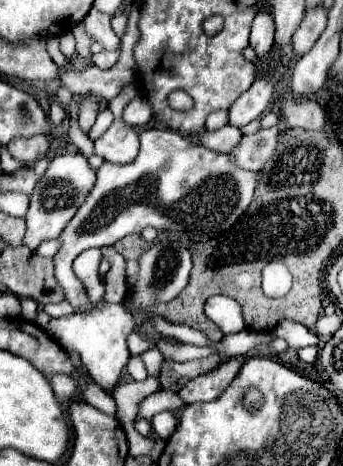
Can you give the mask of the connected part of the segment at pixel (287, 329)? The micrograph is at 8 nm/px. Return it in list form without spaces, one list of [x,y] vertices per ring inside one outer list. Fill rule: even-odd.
[[[293,320],[279,322],[279,326],[275,328],[275,334],[279,338],[285,338],[289,348],[303,348],[303,346],[319,344],[319,338],[309,328],[305,328],[303,324],[297,324]]]

